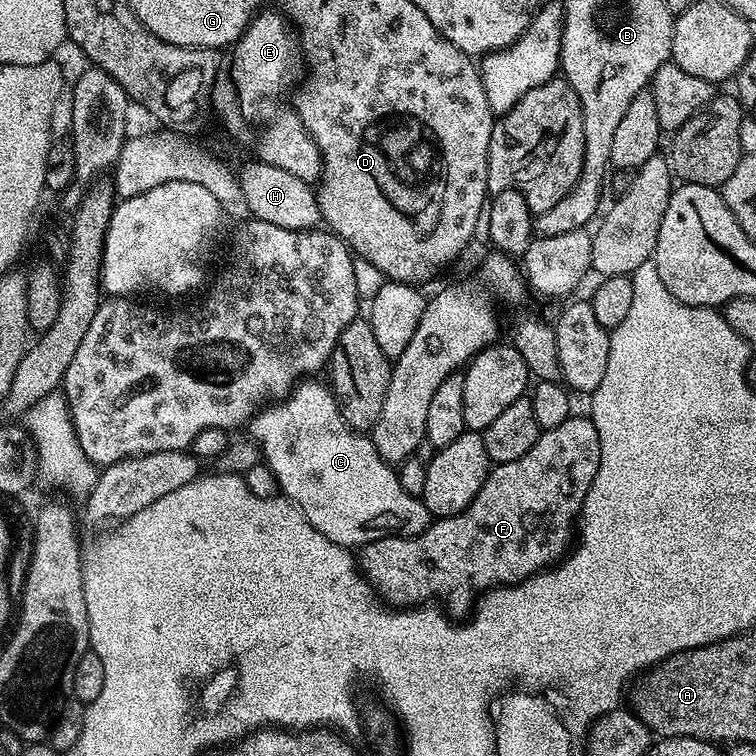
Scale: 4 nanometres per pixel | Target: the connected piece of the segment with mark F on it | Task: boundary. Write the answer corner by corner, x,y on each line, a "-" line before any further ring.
573,414
569,416
566,422
562,422
562,426
543,429
538,442
534,442
534,446
530,446
530,450
526,450
526,454
522,454
522,458
514,458
514,462
495,465
489,471
482,490
478,490
474,502
470,502
470,506
466,506
466,510
462,510
453,516
441,516
433,519
429,523
428,529
417,536
390,536
384,534
379,538
372,539
369,544
363,545
358,552
360,571
364,573
365,578
368,579
368,583
372,585
373,589
389,605
424,606
429,602
439,602
446,609
449,617
467,617
474,607
474,597
477,594
483,593
489,588
498,588
505,584
516,584
520,580
525,580
528,576
533,576
538,571
547,570
553,567
569,551
570,545
574,540
574,529
578,524
580,508
584,505
584,499
590,490
590,482
594,482
594,474
598,474
599,461
600,439
598,438
598,430
594,430
594,422
587,415
579,416
579,414

